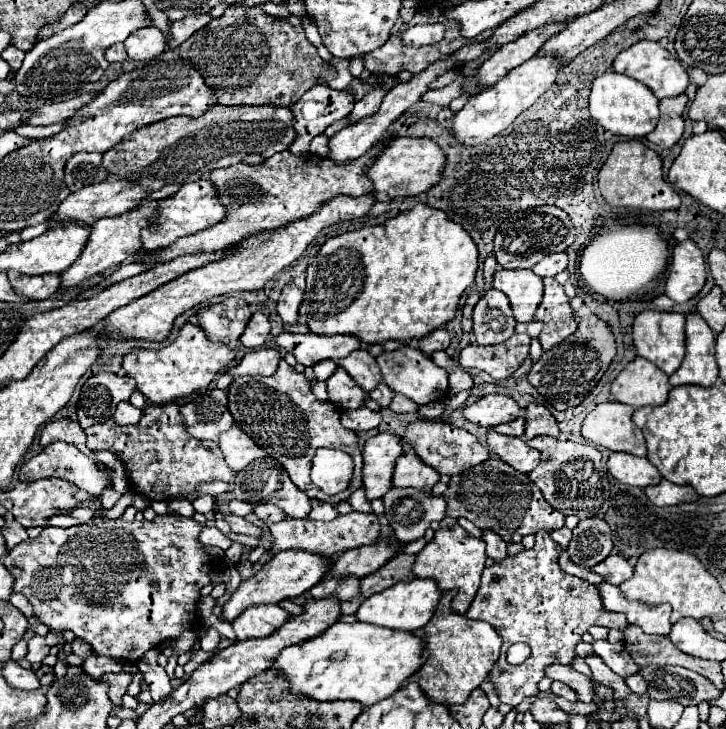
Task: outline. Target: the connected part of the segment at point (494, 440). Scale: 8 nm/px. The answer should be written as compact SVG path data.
M489 431L487 445L501 461L521 473L531 473L539 465L539 451L531 449L521 437L499 435L495 431Z

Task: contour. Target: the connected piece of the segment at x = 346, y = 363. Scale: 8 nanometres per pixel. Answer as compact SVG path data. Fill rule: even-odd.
M359 349L359 351L353 351L349 357L345 357L343 361L337 361L339 367L343 367L351 377L353 381L365 389L365 391L371 391L375 389L375 385L381 381L381 373L379 373L379 365L375 361L375 357L371 357L367 353L367 349Z

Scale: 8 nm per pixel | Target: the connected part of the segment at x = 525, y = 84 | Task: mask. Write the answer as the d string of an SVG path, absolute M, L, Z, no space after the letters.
M533 57L533 59L525 61L523 65L519 65L517 69L511 69L511 73L501 77L495 85L491 85L491 87L483 89L481 93L477 93L451 119L451 129L453 129L455 141L461 143L461 145L471 147L471 145L485 143L487 139L499 135L505 127L509 127L517 119L517 115L521 111L531 107L551 87L551 83L557 77L559 67L561 67L561 63L557 59Z

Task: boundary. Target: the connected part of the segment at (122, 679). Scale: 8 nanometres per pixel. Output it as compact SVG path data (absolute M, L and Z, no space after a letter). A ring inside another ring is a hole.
M119 671L119 673L107 673L101 681L109 681L111 689L109 689L109 697L113 701L113 705L119 705L121 703L121 697L125 695L129 683L131 683L131 673L125 673L125 671Z

